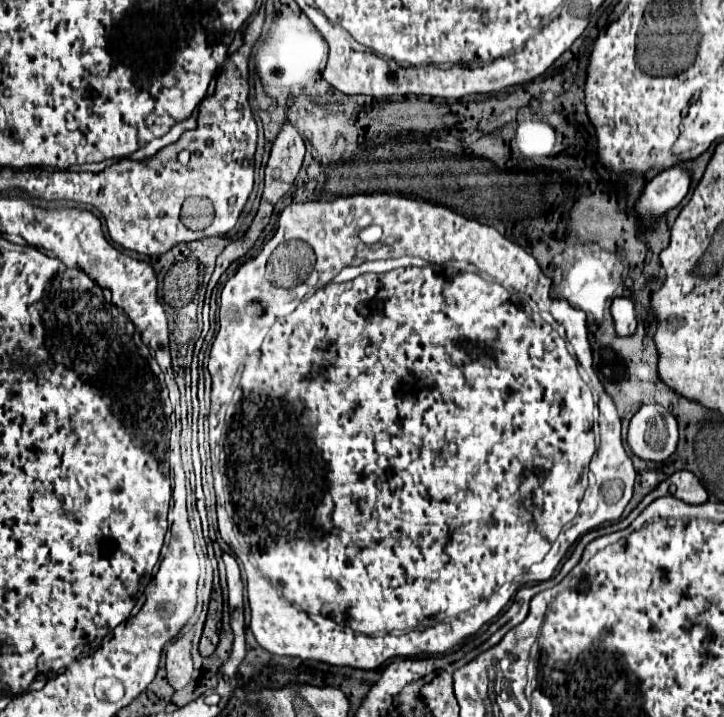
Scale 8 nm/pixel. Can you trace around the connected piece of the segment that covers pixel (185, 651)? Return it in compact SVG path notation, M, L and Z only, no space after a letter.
M179 637L167 649L167 681L173 689L183 689L191 681L193 661L191 661L191 641Z

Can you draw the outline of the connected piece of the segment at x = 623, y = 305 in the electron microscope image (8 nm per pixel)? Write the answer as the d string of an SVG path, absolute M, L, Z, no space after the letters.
M617 297L611 305L611 315L615 321L615 333L619 337L629 337L635 333L637 319L635 319L635 307L633 307L631 299Z

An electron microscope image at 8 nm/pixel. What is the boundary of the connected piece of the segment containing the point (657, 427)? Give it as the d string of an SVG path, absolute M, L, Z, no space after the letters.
M643 405L631 419L627 443L635 457L643 461L665 461L679 441L675 417L661 405Z

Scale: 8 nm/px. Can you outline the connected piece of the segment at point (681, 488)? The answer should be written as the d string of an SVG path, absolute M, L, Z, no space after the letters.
M677 471L675 475L671 475L671 481L677 485L677 493L675 493L677 499L691 505L699 505L707 501L705 487L699 483L699 479L691 471Z

